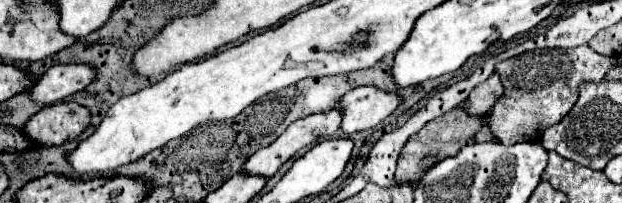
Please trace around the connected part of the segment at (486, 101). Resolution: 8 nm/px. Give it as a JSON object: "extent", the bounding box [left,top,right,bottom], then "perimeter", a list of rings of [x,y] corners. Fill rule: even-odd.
{"extent":[465,75,503,117],"perimeter":[[[497,75],[489,77],[485,83],[479,83],[479,85],[469,93],[465,111],[467,111],[469,115],[475,115],[475,117],[487,115],[487,111],[491,111],[493,103],[497,101],[497,97],[501,97],[501,91],[503,91],[501,79],[499,79]]]}

